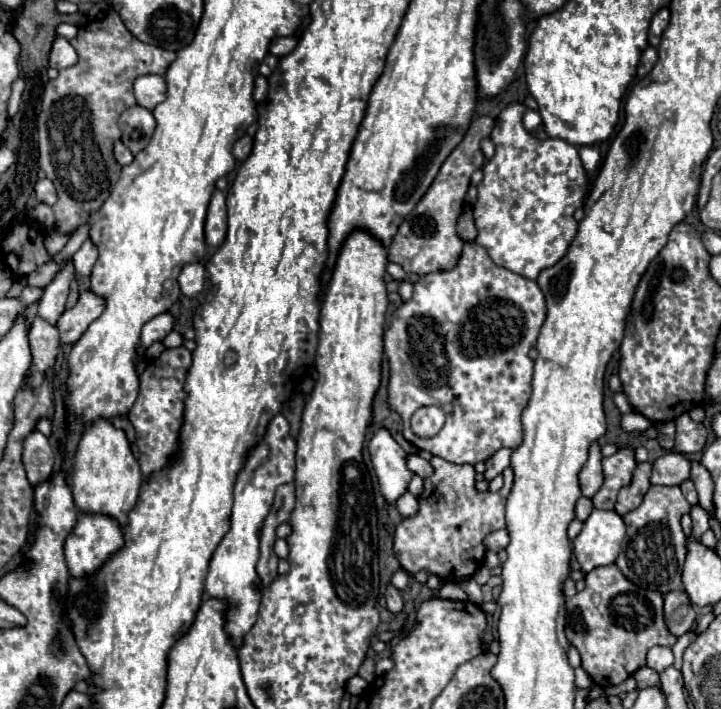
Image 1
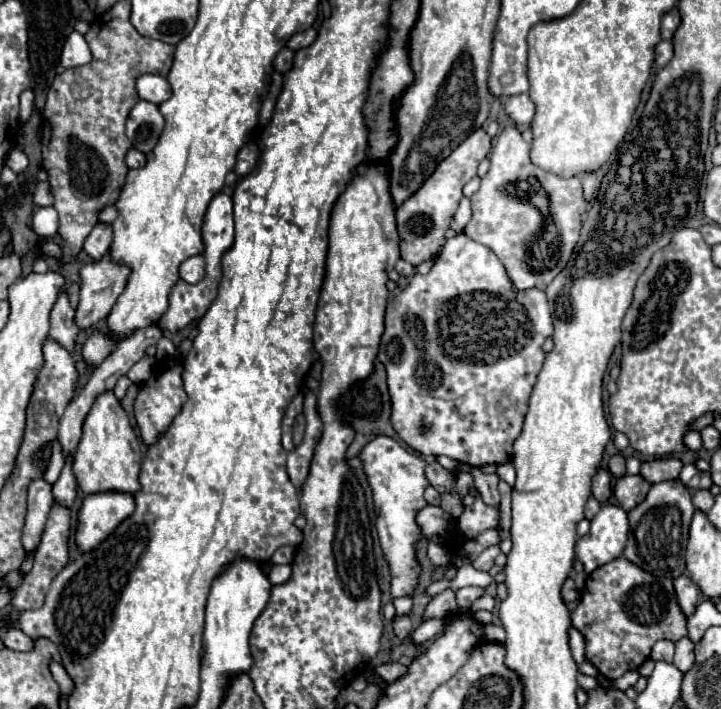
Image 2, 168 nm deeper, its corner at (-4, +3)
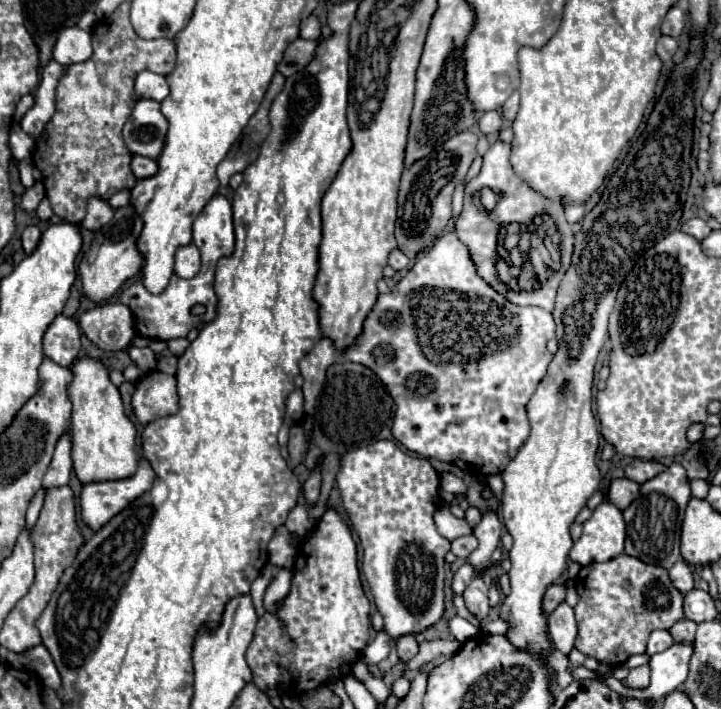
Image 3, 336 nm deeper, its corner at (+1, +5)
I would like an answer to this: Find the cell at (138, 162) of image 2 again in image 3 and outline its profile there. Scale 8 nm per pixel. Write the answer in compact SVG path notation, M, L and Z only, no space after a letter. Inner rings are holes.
M135 155L133 161L131 161L131 169L133 169L133 173L135 173L137 179L147 179L147 177L153 177L159 167L157 167L157 161L155 159Z

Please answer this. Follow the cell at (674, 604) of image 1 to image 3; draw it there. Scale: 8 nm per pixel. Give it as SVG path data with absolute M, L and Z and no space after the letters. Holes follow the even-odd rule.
M679 559L671 569L669 569L669 577L671 577L671 583L681 591L681 593L687 593L693 589L693 571L691 567Z

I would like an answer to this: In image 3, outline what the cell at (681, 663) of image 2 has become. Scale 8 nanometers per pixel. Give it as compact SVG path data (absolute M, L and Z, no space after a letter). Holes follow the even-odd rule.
M685 617L685 619L677 621L677 623L669 629L669 633L673 635L675 641L693 641L693 639L695 639L695 629L697 629L697 623Z

